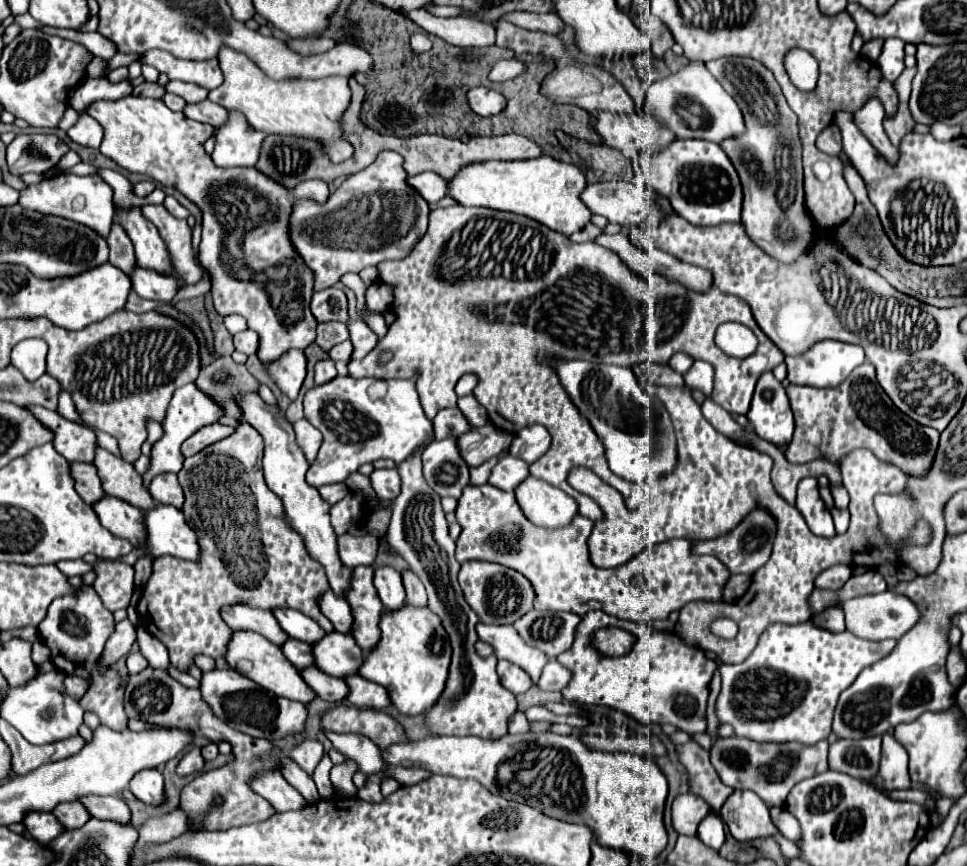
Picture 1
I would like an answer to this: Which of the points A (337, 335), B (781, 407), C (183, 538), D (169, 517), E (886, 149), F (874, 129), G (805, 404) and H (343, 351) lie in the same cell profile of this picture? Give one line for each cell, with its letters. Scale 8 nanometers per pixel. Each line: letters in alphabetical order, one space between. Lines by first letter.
A
B
C D
E F
G
H

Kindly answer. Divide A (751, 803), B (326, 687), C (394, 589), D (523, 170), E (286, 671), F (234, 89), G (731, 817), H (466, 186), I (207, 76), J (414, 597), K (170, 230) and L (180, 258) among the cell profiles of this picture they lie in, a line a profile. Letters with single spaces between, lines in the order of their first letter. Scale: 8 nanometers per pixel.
A G
B
C
D H
E
F
I
J
K L

